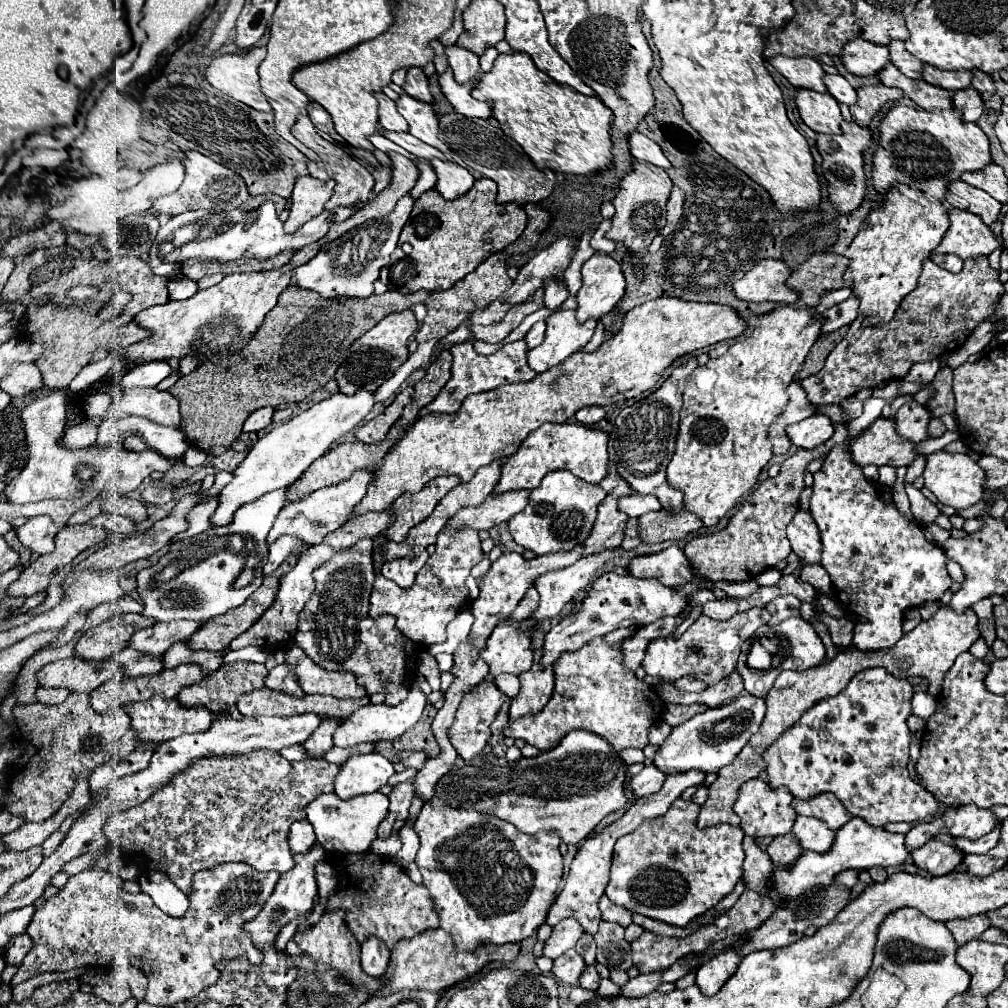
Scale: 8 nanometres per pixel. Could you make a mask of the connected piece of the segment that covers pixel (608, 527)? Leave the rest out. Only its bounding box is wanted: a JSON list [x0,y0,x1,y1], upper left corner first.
[583,478,631,556]

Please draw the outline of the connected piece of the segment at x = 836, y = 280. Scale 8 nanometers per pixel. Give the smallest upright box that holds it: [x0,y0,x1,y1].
[787,254,851,308]

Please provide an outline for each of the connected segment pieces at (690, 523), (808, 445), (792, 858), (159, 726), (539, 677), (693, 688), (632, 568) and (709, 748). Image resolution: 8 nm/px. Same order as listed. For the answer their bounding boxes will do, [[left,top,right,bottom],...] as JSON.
[[637,508,703,544],[787,414,833,450],[767,832,801,868],[121,696,213,756],[509,648,553,720],[675,676,707,692],[629,546,709,588],[653,694,765,774]]

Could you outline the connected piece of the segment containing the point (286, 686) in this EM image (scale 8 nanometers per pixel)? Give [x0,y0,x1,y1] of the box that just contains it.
[265,664,305,696]

